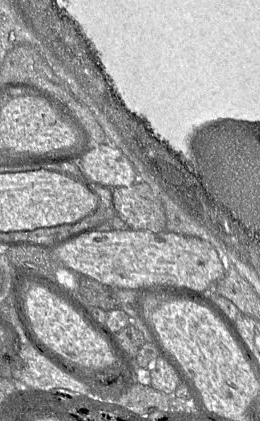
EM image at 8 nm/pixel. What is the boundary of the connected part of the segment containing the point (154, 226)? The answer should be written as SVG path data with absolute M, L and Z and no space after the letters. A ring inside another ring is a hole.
M137 181L132 186L113 189L113 206L128 229L159 233L166 231L166 217L158 197L150 186Z

